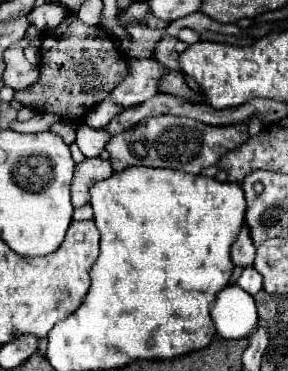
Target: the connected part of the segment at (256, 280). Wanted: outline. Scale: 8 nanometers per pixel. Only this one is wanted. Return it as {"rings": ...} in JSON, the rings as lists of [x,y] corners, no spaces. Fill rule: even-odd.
{"rings":[[[248,266],[248,268],[244,268],[244,272],[242,272],[242,276],[236,280],[236,284],[238,284],[242,290],[246,290],[250,296],[254,296],[254,294],[258,294],[258,292],[262,290],[262,276],[258,274],[258,270],[254,270],[252,266]]]}

